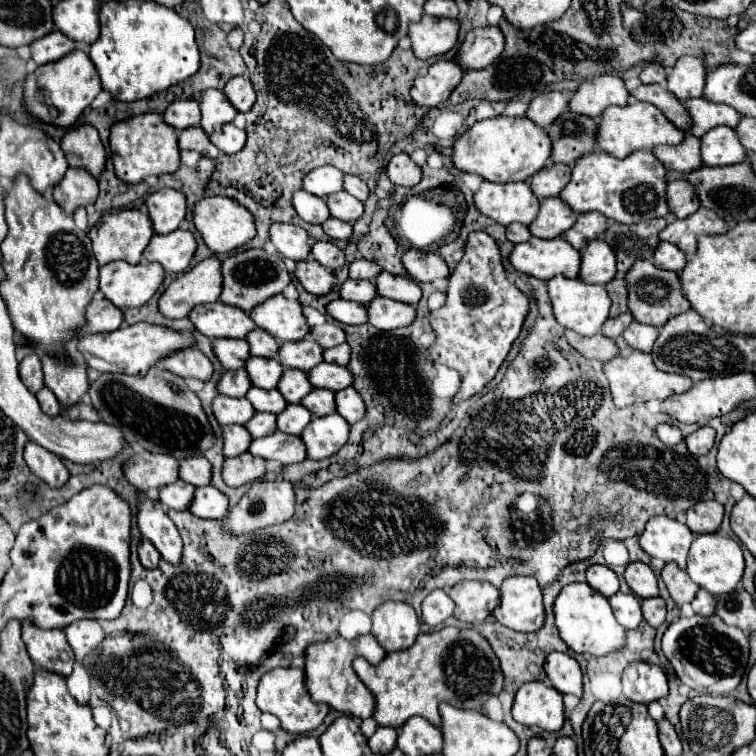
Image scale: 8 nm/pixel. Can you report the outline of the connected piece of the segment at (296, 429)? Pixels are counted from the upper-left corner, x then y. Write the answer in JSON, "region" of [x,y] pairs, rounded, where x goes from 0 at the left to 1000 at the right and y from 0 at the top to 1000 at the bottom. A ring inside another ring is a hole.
{"region":[[[381,536],[373,546],[365,549],[365,562],[373,573],[384,573],[384,575],[397,575],[399,567],[410,560],[413,549],[405,538],[399,536]]]}

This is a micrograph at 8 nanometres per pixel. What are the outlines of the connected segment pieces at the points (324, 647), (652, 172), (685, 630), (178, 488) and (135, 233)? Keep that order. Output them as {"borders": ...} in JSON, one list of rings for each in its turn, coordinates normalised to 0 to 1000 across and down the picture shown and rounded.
{"borders":[[[[476,840],[468,848],[460,848],[455,843],[447,843],[442,848],[426,848],[426,851],[413,851],[405,858],[405,909],[413,919],[415,930],[431,930],[439,938],[474,948],[474,951],[487,951],[495,946],[497,930],[492,917],[484,911],[484,906],[474,898],[466,874],[471,869],[484,869],[489,880],[500,880],[508,869],[511,861],[500,853],[495,840]]],[[[839,200],[825,210],[807,208],[804,202],[775,202],[757,221],[754,242],[738,258],[757,279],[794,279],[804,290],[817,295],[844,295],[860,292],[865,287],[884,287],[884,271],[878,263],[881,250],[881,224],[860,200]]],[[[950,813],[899,816],[889,821],[876,843],[876,861],[889,877],[897,898],[929,917],[958,919],[976,909],[989,877],[989,840],[960,827]]],[[[230,636],[220,644],[212,647],[212,665],[217,665],[220,671],[225,673],[235,673],[235,676],[243,676],[246,668],[251,668],[251,657],[257,655],[257,644],[254,642],[246,642],[243,636]]],[[[164,276],[164,279],[138,284],[130,292],[130,298],[116,306],[116,311],[122,319],[122,335],[132,351],[140,351],[153,343],[161,343],[172,351],[180,351],[188,345],[188,332],[193,329],[204,306],[198,303],[198,287],[193,287],[193,282],[180,279],[180,276]]]]}

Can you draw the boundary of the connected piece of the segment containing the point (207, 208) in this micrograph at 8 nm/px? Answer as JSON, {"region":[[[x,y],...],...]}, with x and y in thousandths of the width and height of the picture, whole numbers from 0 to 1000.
{"region":[[[302,261],[265,263],[254,276],[254,292],[257,292],[257,300],[262,303],[262,308],[267,311],[272,327],[280,329],[280,335],[302,335],[302,332],[323,324],[325,319],[331,319],[339,308],[336,287],[331,287],[331,279],[320,276],[320,271],[315,271],[312,266],[307,266]]]}

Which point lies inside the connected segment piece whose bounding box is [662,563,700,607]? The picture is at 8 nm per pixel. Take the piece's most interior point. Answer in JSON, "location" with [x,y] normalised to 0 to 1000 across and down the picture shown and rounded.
{"location":[902,780]}

